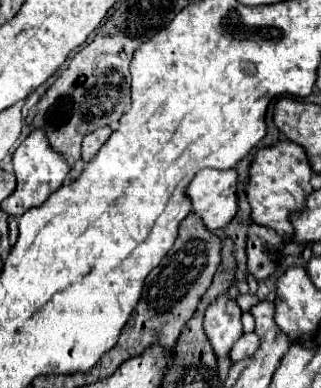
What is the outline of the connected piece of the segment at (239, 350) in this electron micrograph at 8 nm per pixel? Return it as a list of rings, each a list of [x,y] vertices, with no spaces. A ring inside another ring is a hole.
[[[244,334],[236,344],[234,344],[234,350],[230,352],[232,354],[232,362],[238,362],[238,360],[244,360],[248,356],[252,356],[260,346],[260,338],[256,334]]]

